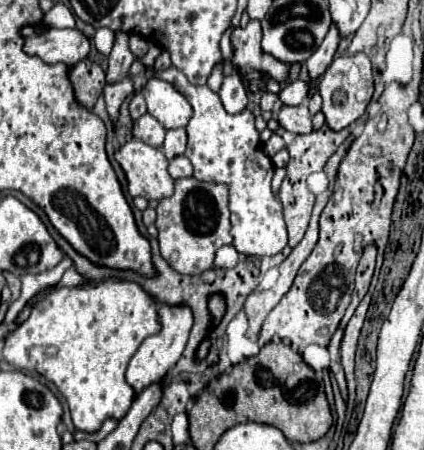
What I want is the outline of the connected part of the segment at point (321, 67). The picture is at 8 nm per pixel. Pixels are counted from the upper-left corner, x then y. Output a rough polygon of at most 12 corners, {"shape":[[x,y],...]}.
{"shape":[[335,25],[307,61],[309,91],[331,65],[339,47]]}

